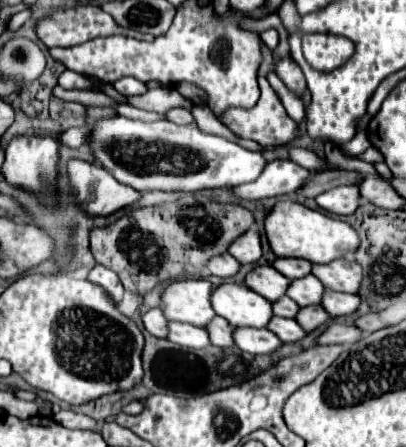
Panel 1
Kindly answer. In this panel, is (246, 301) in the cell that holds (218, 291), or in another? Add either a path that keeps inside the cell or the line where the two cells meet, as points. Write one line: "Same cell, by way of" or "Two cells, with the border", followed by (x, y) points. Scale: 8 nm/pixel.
Same cell, by way of (232, 291)

